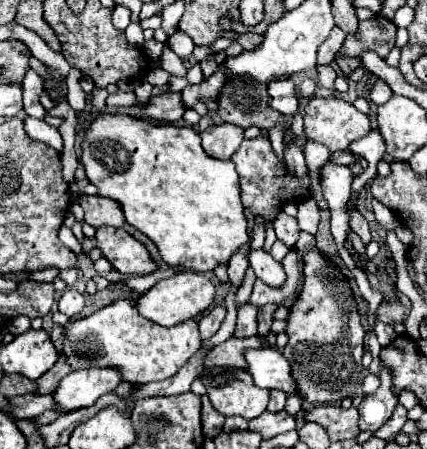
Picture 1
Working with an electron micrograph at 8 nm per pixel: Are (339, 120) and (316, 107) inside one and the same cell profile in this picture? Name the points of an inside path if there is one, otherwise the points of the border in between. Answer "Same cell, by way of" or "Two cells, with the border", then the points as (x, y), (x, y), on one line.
Same cell, by way of (329, 114)

